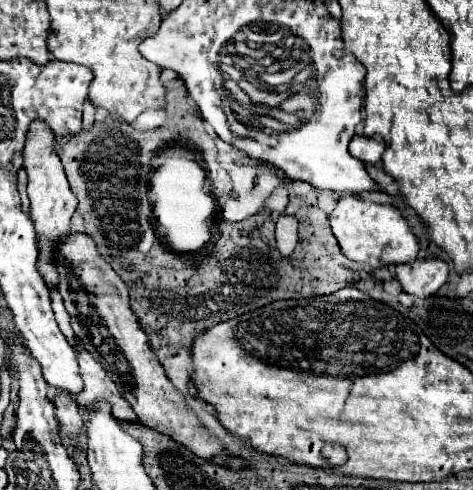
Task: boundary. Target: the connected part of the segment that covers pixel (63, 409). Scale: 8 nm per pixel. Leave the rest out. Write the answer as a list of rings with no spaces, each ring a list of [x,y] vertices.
[[[60,392],[54,400],[56,406],[56,418],[60,422],[62,434],[68,436],[72,442],[80,440],[80,430],[84,428],[84,420],[76,408],[76,400],[64,392]]]

